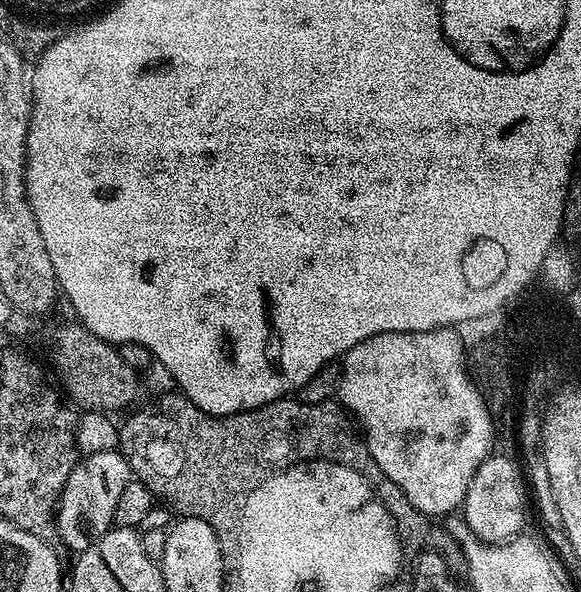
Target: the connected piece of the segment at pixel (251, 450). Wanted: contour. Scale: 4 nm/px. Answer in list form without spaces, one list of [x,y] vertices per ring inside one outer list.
[[[172,391],[156,398],[157,402],[154,405],[149,405],[145,409],[145,417],[133,417],[126,425],[120,426],[121,440],[119,442],[119,452],[127,459],[132,476],[141,481],[148,487],[154,495],[154,498],[166,501],[171,508],[177,512],[177,515],[186,517],[202,517],[204,521],[208,521],[214,527],[221,527],[225,521],[225,508],[229,505],[229,493],[241,493],[240,495],[248,494],[249,490],[257,488],[264,483],[270,475],[282,470],[288,469],[290,465],[304,463],[307,461],[330,461],[331,463],[339,463],[343,467],[351,467],[355,471],[362,473],[370,485],[376,491],[383,504],[387,507],[387,511],[393,516],[393,521],[396,523],[398,530],[414,529],[417,533],[429,533],[433,529],[434,522],[426,518],[425,514],[420,513],[416,507],[407,499],[407,495],[403,495],[403,491],[399,491],[399,487],[395,483],[391,483],[391,479],[387,479],[387,475],[383,475],[383,471],[375,463],[375,459],[371,455],[371,451],[365,445],[364,436],[355,428],[354,422],[351,420],[350,414],[346,412],[340,404],[326,403],[323,405],[312,405],[306,401],[297,399],[282,399],[272,401],[266,405],[261,405],[257,409],[245,409],[242,413],[232,413],[226,417],[212,417],[210,413],[205,413],[195,403],[191,403],[189,398],[182,395],[180,392]]]

